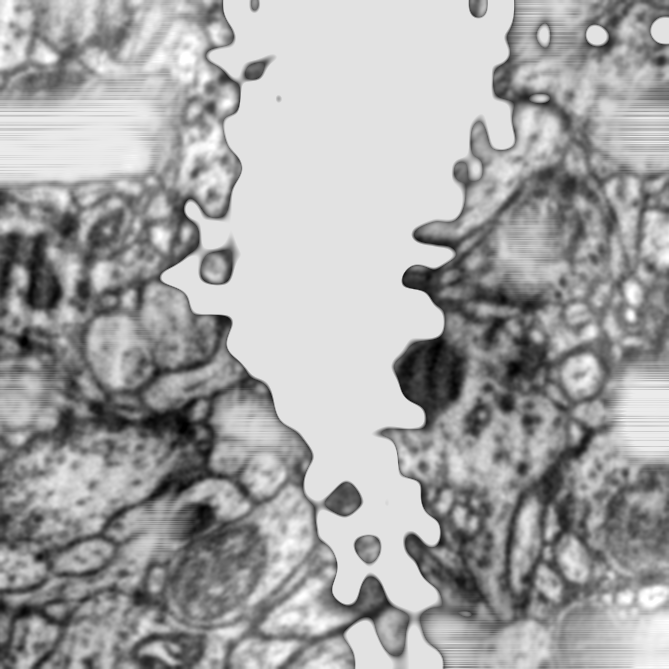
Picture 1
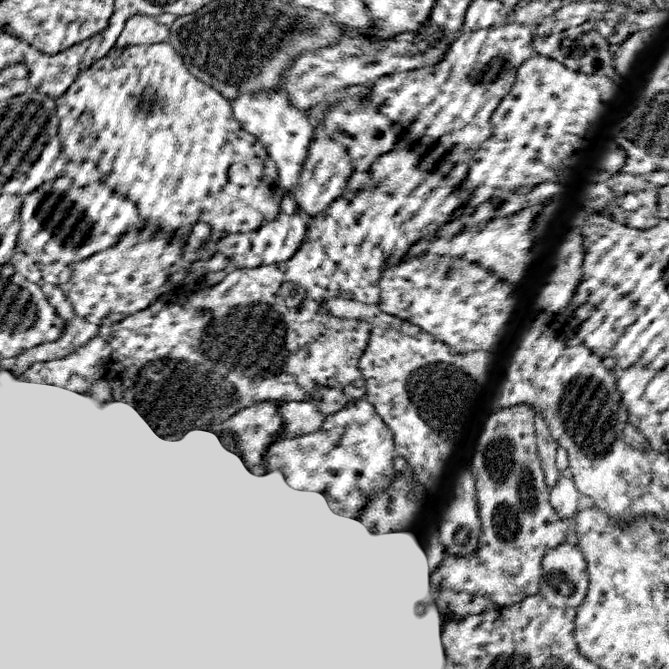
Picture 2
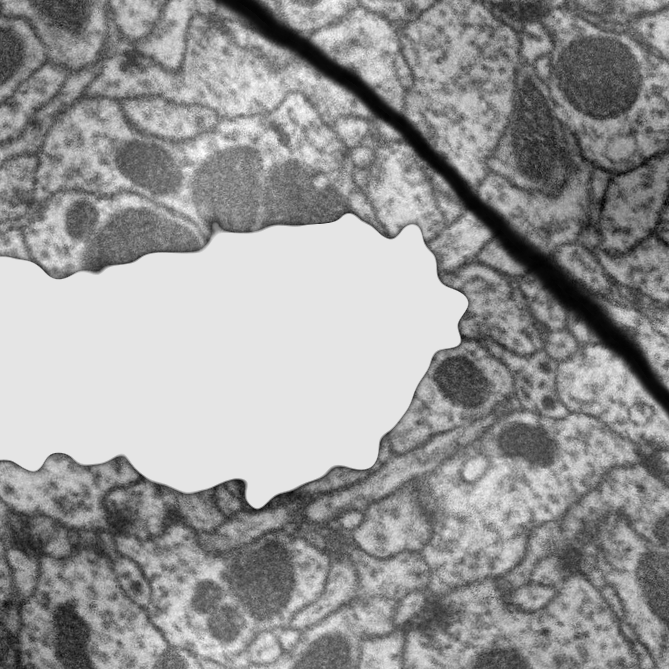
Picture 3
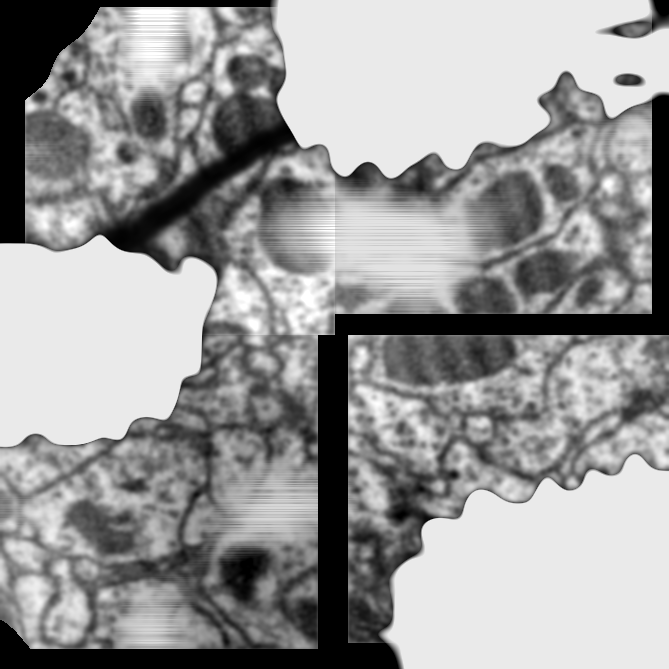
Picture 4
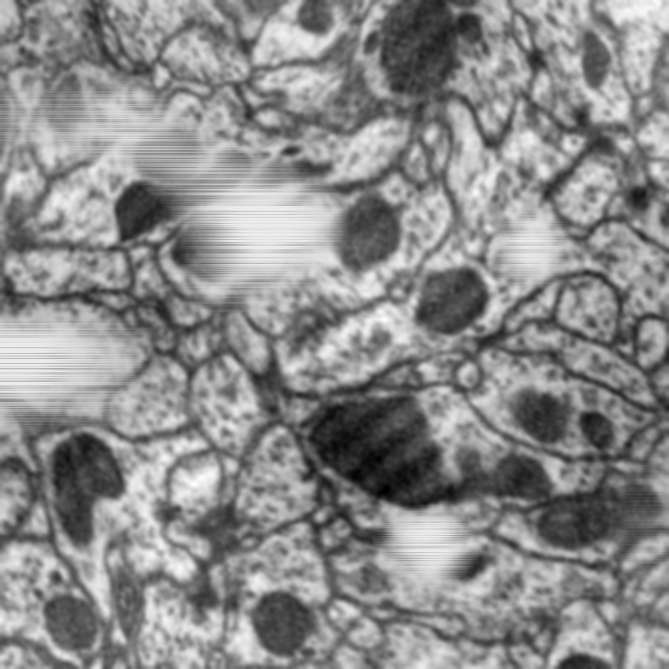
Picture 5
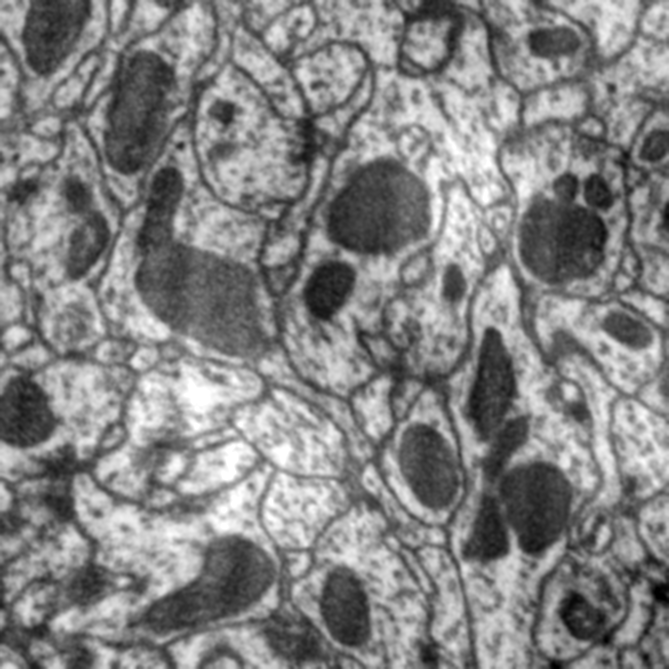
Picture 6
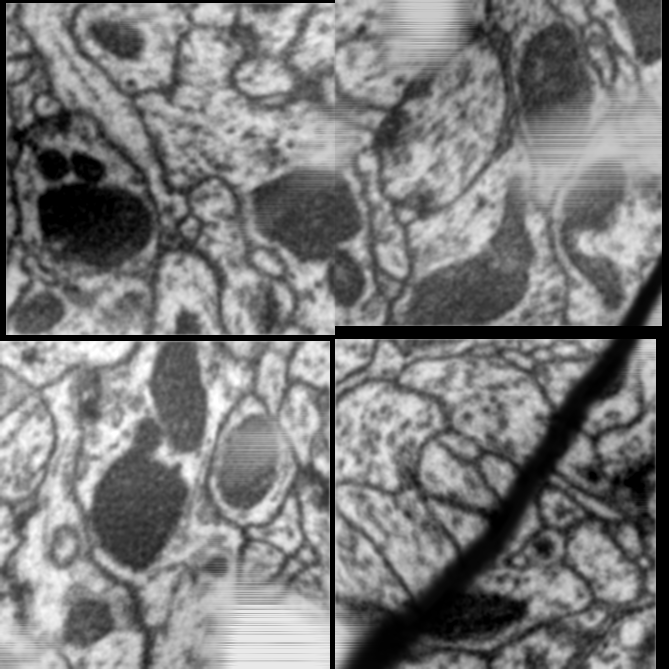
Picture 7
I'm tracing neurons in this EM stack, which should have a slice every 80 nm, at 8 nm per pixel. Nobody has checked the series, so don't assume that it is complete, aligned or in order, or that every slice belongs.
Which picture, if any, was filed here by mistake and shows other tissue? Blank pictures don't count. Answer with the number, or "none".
1

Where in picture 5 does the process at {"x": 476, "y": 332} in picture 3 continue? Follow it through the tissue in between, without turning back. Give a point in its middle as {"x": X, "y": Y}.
{"x": 191, "y": 345}

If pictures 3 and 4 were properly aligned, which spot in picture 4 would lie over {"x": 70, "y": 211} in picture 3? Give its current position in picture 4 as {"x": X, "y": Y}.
{"x": 580, "y": 182}

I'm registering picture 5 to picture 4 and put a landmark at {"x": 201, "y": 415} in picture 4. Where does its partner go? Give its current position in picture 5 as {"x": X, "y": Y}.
{"x": 166, "y": 340}

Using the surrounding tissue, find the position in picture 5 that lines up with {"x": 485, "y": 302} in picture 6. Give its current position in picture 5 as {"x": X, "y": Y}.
{"x": 363, "y": 177}

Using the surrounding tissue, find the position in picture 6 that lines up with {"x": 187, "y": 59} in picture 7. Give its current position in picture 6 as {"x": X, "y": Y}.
{"x": 475, "y": 38}

